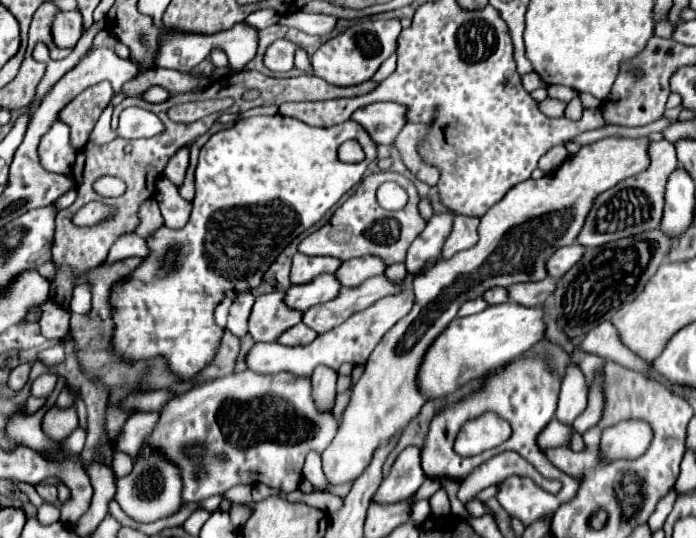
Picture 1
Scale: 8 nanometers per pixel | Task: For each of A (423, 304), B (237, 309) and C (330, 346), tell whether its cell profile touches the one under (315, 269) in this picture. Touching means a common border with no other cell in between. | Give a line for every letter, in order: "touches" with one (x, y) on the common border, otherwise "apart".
A: apart
B: apart
C: apart

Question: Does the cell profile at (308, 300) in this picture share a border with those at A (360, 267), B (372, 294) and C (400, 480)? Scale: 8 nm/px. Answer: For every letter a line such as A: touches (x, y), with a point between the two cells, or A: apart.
A: touches (337, 280)
B: touches (323, 302)
C: apart

